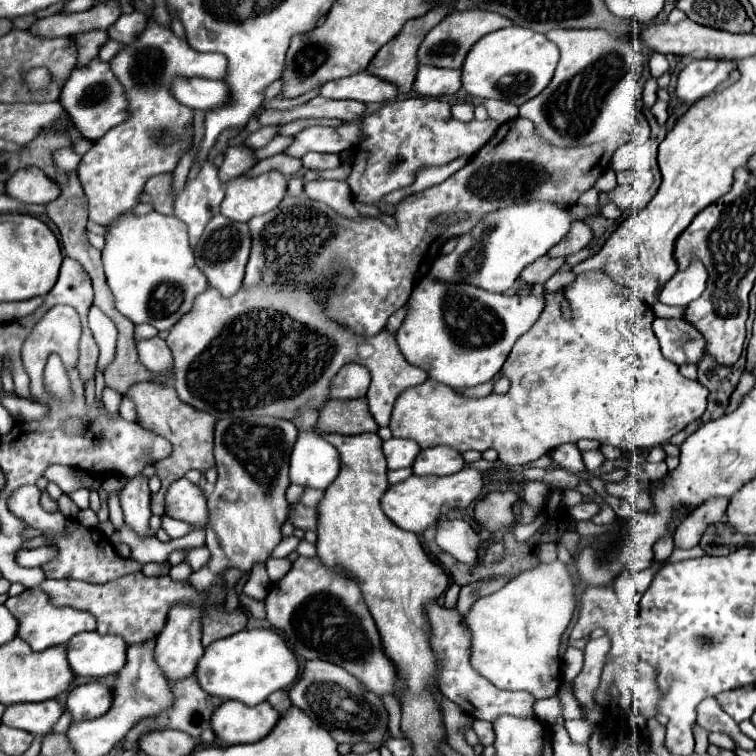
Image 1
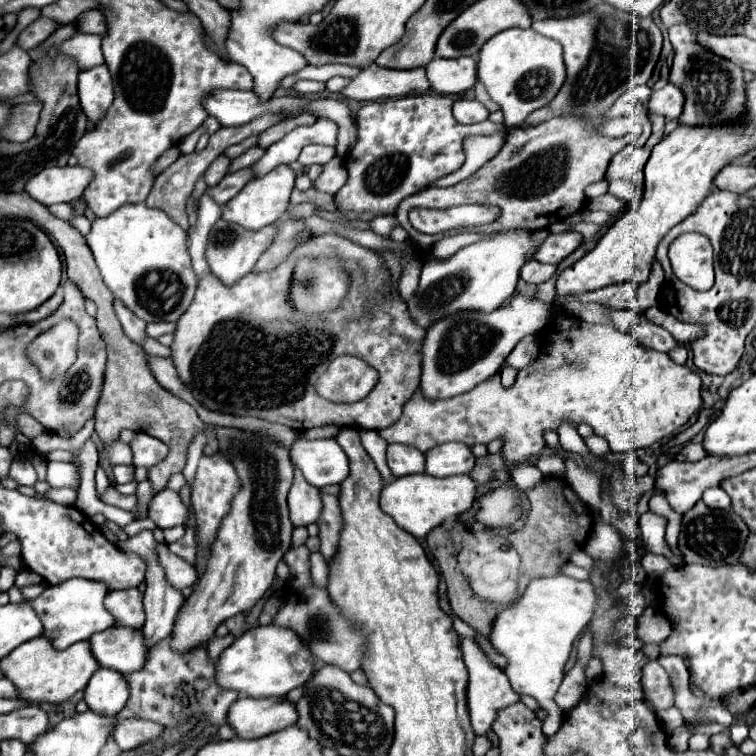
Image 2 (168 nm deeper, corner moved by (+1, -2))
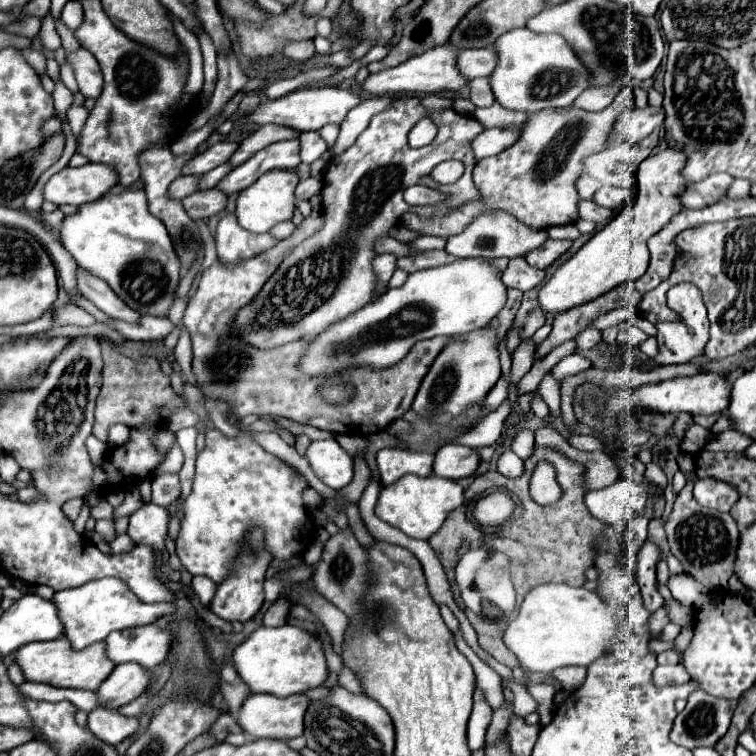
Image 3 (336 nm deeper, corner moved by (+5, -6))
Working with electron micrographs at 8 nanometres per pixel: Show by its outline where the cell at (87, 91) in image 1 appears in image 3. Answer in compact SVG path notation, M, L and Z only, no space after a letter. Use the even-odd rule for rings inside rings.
M81 48L79 52L75 52L75 56L71 56L71 62L75 68L79 92L89 100L97 100L103 92L103 76L95 56L91 56L89 50Z

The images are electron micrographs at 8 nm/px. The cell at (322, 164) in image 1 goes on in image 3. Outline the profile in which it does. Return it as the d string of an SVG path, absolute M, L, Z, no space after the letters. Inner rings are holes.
M303 132L299 140L301 140L301 162L303 164L313 164L327 152L327 144L319 138L317 132Z

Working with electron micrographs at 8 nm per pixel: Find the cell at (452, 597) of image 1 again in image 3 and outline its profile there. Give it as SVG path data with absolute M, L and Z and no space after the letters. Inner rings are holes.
M505 678L503 684L517 696L517 698L513 700L513 706L515 706L515 712L517 712L519 716L527 716L529 712L535 712L537 702L533 700L533 696L527 692L525 686L521 686L519 682L515 682L515 680L511 680L511 678Z

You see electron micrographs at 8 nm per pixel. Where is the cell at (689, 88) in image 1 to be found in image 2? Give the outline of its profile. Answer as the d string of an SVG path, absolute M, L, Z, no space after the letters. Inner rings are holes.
M671 84L663 90L657 90L645 102L649 116L663 116L663 118L677 118L683 112L683 92Z

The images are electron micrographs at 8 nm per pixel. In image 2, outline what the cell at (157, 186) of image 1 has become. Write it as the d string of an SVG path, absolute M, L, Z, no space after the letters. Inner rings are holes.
M265 114L265 116L261 116L261 118L257 118L257 120L251 120L251 122L243 124L243 126L235 126L235 128L223 126L223 128L219 128L215 134L211 134L207 148L203 148L201 152L181 154L167 170L163 170L163 172L155 178L155 184L153 184L153 188L151 188L151 192L149 192L149 198L147 198L147 206L149 206L149 208L159 208L159 210L163 210L175 224L179 224L183 230L187 230L187 228L189 228L189 222L187 222L187 198L191 196L197 178L207 170L207 166L209 166L219 154L223 154L225 148L229 148L229 146L233 146L233 144L239 144L241 140L245 140L245 138L249 138L249 136L253 136L253 134L265 132L267 128L271 128L273 124L277 124L277 122L283 120L283 118L285 118L285 116L281 116L281 114Z

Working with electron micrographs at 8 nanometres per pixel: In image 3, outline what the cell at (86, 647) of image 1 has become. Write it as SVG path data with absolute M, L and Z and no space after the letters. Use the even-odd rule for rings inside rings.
M155 624L111 632L105 638L107 658L115 664L135 662L145 670L155 670L171 648L171 634Z

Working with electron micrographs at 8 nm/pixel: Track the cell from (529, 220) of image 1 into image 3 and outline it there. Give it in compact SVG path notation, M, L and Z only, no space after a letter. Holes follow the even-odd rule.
M461 258L445 266L409 274L401 288L389 288L365 308L321 332L307 348L301 368L309 376L331 374L349 366L385 368L399 362L417 340L455 336L487 326L507 302L501 270L487 258Z

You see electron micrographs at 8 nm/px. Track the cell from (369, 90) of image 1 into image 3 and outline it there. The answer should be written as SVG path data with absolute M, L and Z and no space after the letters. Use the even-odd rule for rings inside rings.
M447 44L437 46L433 50L427 50L421 56L409 58L407 62L395 66L395 68L387 68L381 70L377 74L369 74L365 78L365 82L361 84L361 90L371 94L371 96L395 96L395 94L437 94L437 92L445 92L445 90L459 90L463 86L467 86L465 78L459 76L457 66L455 66L455 48L447 48Z

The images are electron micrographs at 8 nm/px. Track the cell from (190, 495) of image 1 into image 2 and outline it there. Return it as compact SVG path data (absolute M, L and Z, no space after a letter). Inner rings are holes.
M165 488L155 494L155 498L149 504L149 518L157 524L157 528L173 528L177 524L183 524L187 516L187 508L181 502L179 494Z

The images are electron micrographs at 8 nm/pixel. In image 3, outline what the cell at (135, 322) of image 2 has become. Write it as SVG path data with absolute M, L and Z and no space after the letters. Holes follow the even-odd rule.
M77 268L77 282L79 282L81 294L85 298L89 298L99 310L109 314L111 318L123 320L127 324L135 324L139 320L139 314L135 310L127 308L127 304L123 304L123 300L119 300L115 296L115 292L111 292L107 282L91 276L83 268Z

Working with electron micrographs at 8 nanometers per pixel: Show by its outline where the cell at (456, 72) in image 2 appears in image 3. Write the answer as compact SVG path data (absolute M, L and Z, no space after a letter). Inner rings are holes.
M479 48L471 52L459 52L457 56L457 70L469 82L481 76L489 76L495 68L495 54L493 48Z

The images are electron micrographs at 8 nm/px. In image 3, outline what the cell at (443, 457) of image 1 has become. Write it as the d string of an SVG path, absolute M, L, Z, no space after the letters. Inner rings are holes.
M447 442L435 452L433 462L433 474L441 478L459 480L465 476L471 476L479 466L479 454L473 448Z

